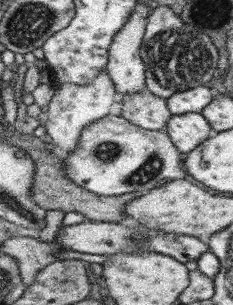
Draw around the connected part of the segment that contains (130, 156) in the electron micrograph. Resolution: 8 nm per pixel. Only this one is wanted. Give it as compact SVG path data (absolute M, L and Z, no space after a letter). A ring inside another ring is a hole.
M116 112L91 122L80 134L76 150L62 154L64 177L102 197L146 193L164 182L189 179L181 155L164 131L146 130L120 118Z

